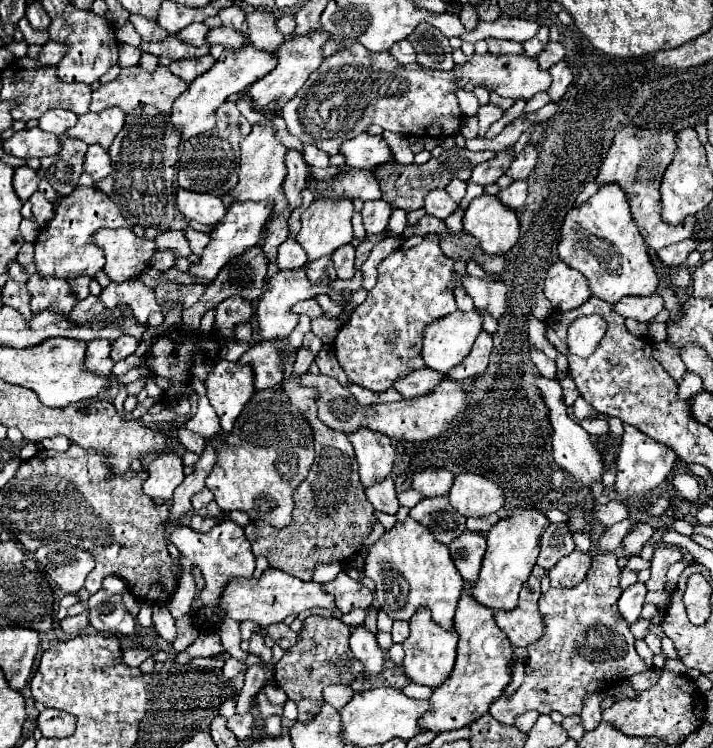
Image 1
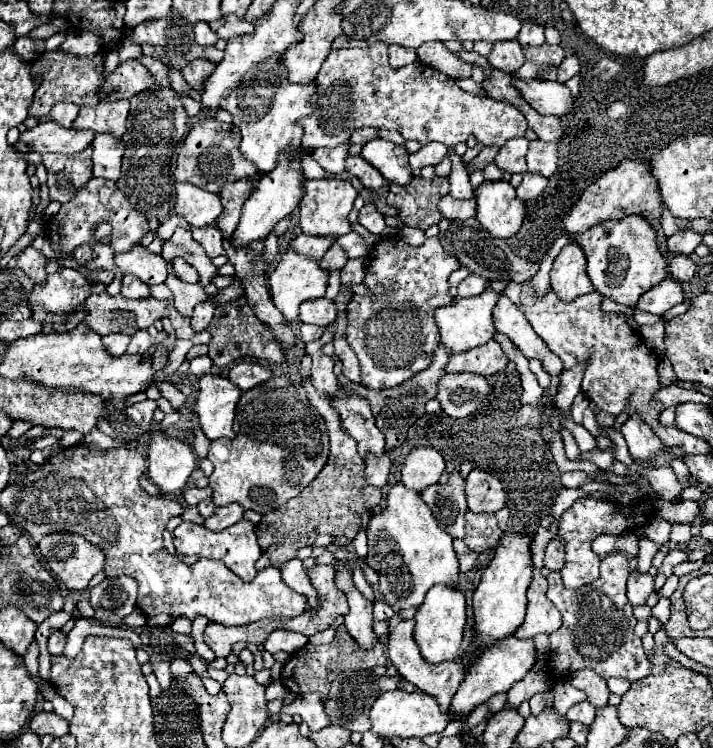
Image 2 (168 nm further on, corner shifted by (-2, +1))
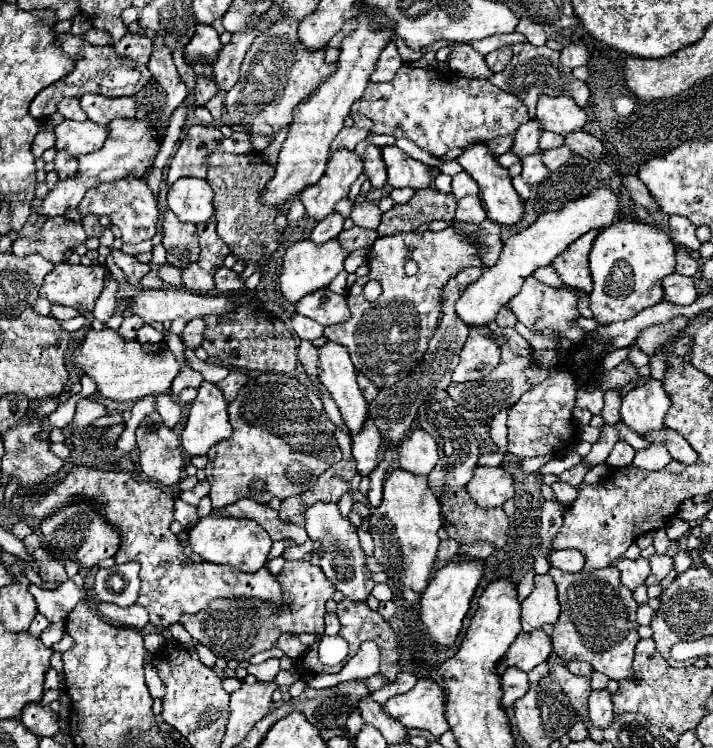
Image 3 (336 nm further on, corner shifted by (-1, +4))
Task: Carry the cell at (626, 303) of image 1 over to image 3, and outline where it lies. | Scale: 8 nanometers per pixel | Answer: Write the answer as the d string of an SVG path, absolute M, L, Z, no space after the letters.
M669 274L663 278L663 300L677 304L677 306L687 306L697 298L697 290L693 284L693 278L681 276L681 274Z

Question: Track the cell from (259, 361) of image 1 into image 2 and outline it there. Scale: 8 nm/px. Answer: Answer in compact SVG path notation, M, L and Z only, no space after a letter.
M240 361L236 365L232 365L228 379L240 389L240 391L248 391L252 387L256 387L258 383L262 383L264 379L270 379L272 371L266 369L260 363L252 363L252 361Z

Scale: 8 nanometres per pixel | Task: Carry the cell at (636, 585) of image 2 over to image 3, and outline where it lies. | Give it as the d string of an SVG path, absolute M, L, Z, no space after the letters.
M621 558L621 560L617 560L617 568L621 570L621 584L627 586L629 590L635 590L637 586L645 584L649 570L651 570L649 560L645 560L645 558L637 558L637 560Z

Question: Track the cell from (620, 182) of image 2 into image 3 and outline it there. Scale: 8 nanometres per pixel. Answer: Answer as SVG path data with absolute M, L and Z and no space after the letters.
M595 188L579 200L571 200L557 212L541 214L527 230L505 240L499 262L491 268L485 268L481 278L469 284L459 296L455 304L455 312L459 320L463 320L469 328L487 326L497 316L497 312L521 290L523 280L529 274L533 274L535 268L549 266L573 240L587 234L589 230L601 230L609 226L619 214L619 200L621 200L619 194L611 192L609 188Z

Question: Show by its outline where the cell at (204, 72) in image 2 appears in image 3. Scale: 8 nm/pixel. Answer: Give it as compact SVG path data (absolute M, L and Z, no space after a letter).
M195 76L195 104L203 106L209 98L217 94L217 86L209 76Z

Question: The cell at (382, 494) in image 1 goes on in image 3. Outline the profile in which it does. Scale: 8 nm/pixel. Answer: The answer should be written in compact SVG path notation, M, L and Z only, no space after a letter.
M367 420L359 436L353 438L353 456L357 460L357 470L361 476L369 476L371 470L377 466L377 452L381 446L381 434L377 426Z

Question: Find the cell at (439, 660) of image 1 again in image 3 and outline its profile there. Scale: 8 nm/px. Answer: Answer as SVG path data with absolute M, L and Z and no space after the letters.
M449 562L441 570L435 572L433 580L425 588L421 596L421 622L431 636L431 642L437 644L439 648L449 648L455 644L455 638L461 630L461 620L465 618L469 610L471 596L483 576L483 564L481 562Z

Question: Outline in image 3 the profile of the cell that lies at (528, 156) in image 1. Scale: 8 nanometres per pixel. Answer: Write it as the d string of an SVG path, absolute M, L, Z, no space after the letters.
M559 146L559 148L551 148L551 150L543 150L543 162L549 170L557 170L569 156L569 148L567 146Z

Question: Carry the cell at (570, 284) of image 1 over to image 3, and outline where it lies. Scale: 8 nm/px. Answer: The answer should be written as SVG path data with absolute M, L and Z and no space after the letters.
M595 230L583 234L573 244L569 244L551 264L561 276L565 286L571 286L587 294L593 288L591 274L589 274L589 250L591 250L591 242L595 236L597 236Z

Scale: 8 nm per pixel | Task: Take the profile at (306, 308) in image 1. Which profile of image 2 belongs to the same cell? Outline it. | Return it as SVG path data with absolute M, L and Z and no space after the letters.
M310 299L310 301L304 301L300 305L300 315L298 315L298 321L300 323L310 323L310 325L318 325L318 327L326 327L330 323L334 323L336 319L336 307L334 307L334 301L330 299Z

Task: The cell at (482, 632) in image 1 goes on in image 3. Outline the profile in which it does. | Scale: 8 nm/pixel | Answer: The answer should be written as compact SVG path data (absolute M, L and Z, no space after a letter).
M541 628L533 630L529 634L521 632L517 636L517 640L511 644L511 650L507 650L505 658L499 660L499 666L505 666L505 668L515 666L523 672L529 672L537 664L545 662L547 656L551 654L551 650L553 650L551 640Z

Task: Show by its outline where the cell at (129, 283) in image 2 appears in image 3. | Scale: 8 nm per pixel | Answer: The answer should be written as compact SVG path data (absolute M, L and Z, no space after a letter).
M113 250L111 254L113 254L113 258L115 258L115 264L125 272L127 282L129 282L133 288L139 288L141 278L151 270L149 264L141 264L139 260L135 260L135 256L123 254L121 250Z

